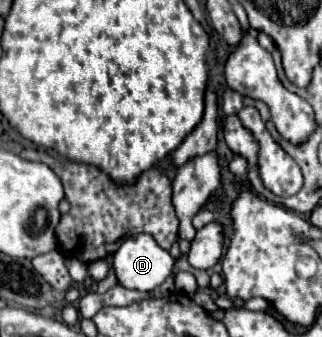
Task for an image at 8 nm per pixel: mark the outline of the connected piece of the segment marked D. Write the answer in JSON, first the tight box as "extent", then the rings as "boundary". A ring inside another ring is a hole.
{"extent":[114,234,176,290],"boundary":[[[136,234],[120,244],[114,252],[114,270],[118,276],[118,284],[130,290],[154,290],[174,272],[176,258],[158,246],[158,242],[150,234]]]}

